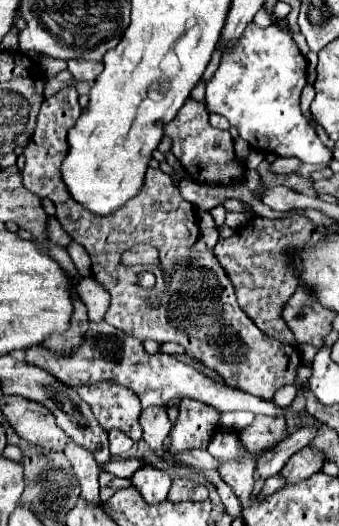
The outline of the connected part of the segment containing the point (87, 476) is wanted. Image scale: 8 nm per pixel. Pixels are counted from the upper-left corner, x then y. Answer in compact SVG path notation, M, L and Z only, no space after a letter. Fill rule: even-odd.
M68 442L66 448L64 448L64 454L68 456L68 460L72 462L72 468L78 476L78 482L82 486L82 496L86 500L92 500L92 502L100 502L98 498L98 474L100 474L100 468L92 456L92 452L88 452L86 448L78 446L76 442Z

